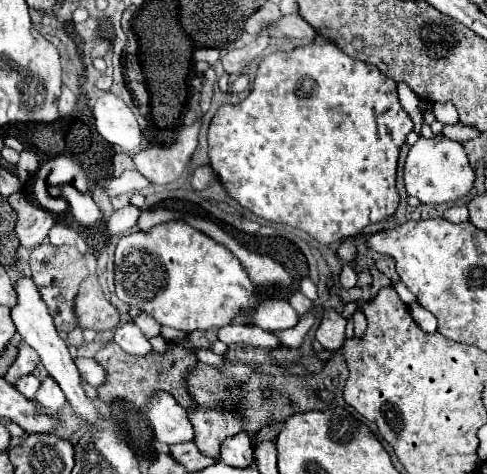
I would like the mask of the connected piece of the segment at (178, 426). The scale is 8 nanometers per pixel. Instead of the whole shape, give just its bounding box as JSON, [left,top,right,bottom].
[145,393,195,445]

